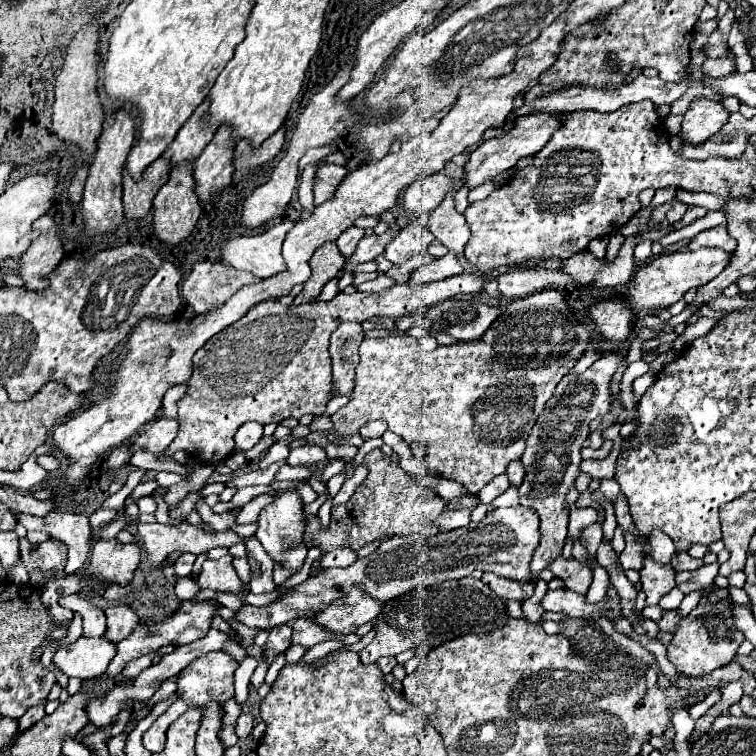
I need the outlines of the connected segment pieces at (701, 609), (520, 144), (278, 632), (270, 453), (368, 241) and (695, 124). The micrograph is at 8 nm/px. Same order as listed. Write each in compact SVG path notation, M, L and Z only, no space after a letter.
M705 595L701 597L699 605L687 617L681 619L671 643L667 645L667 657L681 675L699 677L731 663L743 639L745 635L735 627L733 607L729 605L729 601L721 599L717 603L709 603L709 597Z
M535 113L535 115L523 115L523 119L515 119L515 127L511 131L505 131L501 137L493 137L483 141L477 149L471 151L469 161L465 163L465 185L469 189L475 189L483 183L493 181L497 175L505 173L507 169L511 169L521 157L525 155L535 155L537 151L541 151L547 143L547 139L551 137L553 131L559 129L559 117L557 115L549 115L549 113Z
M273 627L269 631L269 641L267 641L267 647L265 647L267 659L271 661L277 653L287 651L289 639L291 639L291 629L289 627Z
M287 435L287 437L283 437L283 439L279 439L275 445L271 445L271 447L267 449L267 453L259 459L257 469L263 471L263 469L269 467L271 463L275 463L275 461L283 461L283 459L289 455L289 447L291 447L293 441L295 441L295 437L293 437L293 435Z
M385 231L383 235L369 235L363 237L355 249L355 253L347 259L347 263L351 265L359 265L359 263L367 263L371 259L375 259L377 255L381 255L385 251L385 245L395 237L393 231Z
M693 99L687 113L683 115L681 125L681 141L691 145L705 143L711 135L715 135L729 119L729 113L721 103L709 99Z

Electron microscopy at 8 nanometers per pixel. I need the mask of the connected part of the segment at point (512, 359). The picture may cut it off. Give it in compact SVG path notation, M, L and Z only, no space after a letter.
M547 289L515 299L503 307L503 313L477 343L439 345L435 351L419 355L419 359L407 361L407 345L405 341L399 343L399 337L365 339L359 347L361 363L357 365L357 385L349 403L331 415L333 427L329 431L313 431L303 439L309 445L327 447L335 445L333 439L353 437L365 423L383 419L387 421L389 431L401 435L407 443L423 443L427 447L427 469L459 481L471 493L479 493L495 475L505 473L507 463L521 459L531 427L557 383L587 349L589 337L591 333L577 323L561 291Z

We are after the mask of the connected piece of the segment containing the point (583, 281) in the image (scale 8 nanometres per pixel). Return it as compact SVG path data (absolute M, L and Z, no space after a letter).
M643 233L629 235L613 263L603 263L595 259L591 253L579 253L565 261L563 271L569 273L579 285L595 285L595 287L623 287L633 277L633 247L637 237Z

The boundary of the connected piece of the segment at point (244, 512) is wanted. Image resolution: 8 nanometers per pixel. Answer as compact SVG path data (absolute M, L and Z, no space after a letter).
M261 494L245 504L236 518L238 524L251 524L257 521L261 510L275 500L275 494Z

